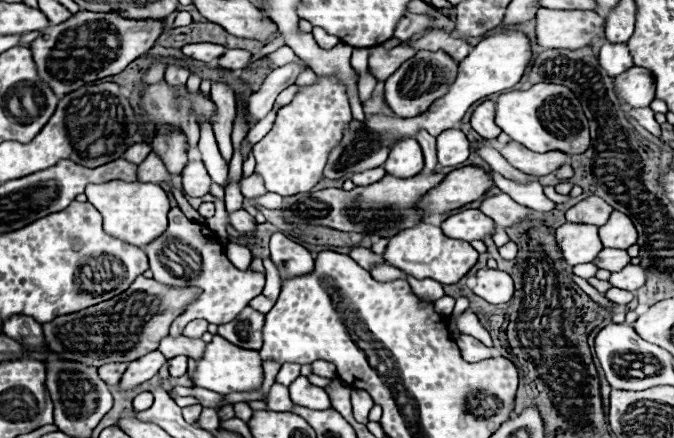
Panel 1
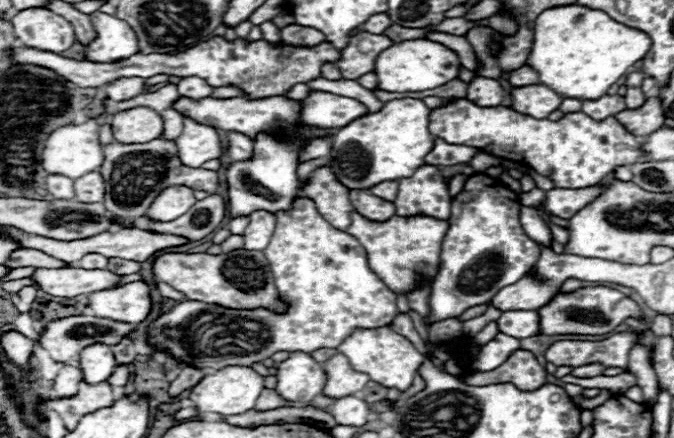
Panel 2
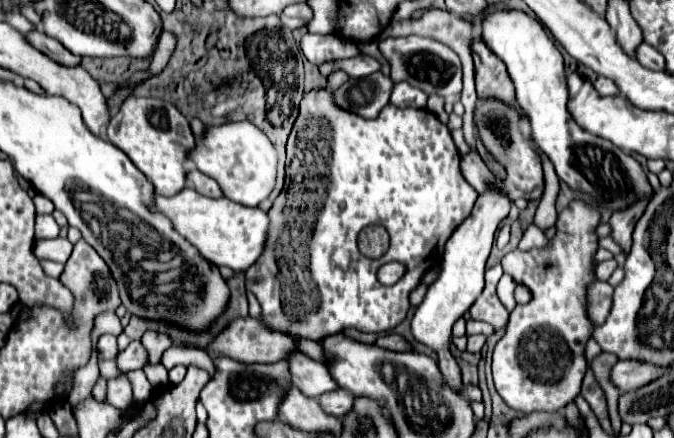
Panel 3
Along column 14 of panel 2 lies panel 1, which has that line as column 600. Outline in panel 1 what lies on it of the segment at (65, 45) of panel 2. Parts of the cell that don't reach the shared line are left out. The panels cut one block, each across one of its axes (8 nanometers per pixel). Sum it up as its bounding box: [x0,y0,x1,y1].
[536,10,606,50]

